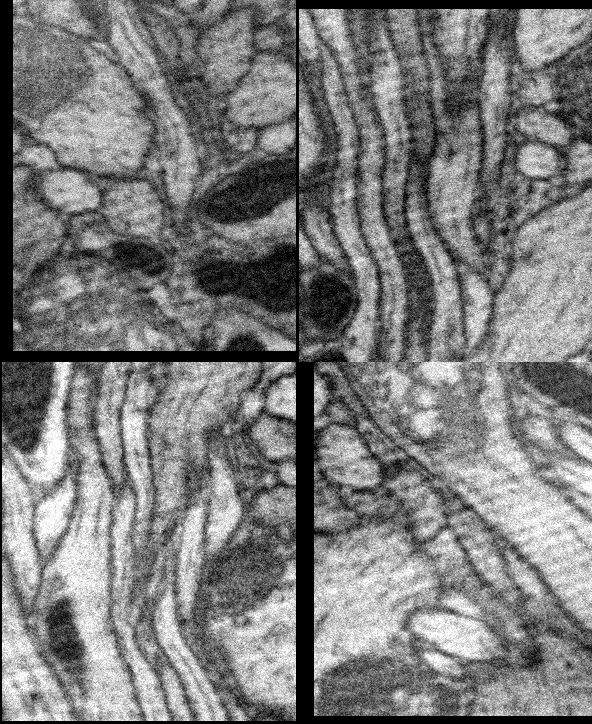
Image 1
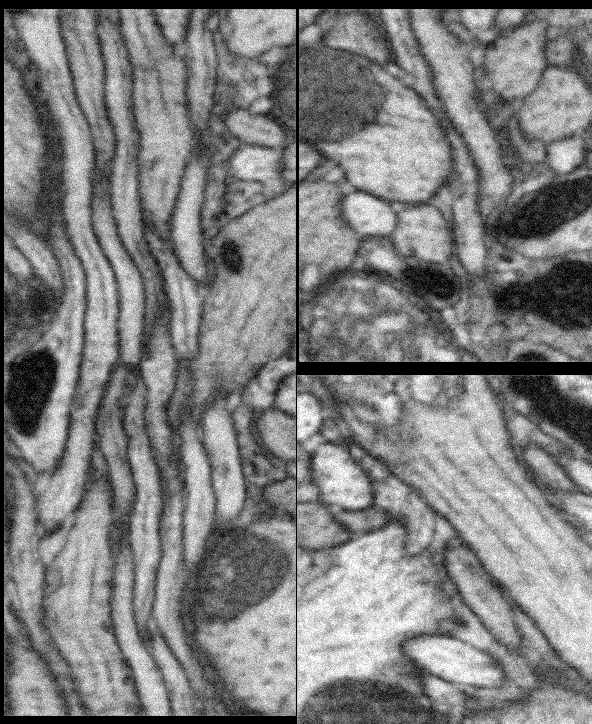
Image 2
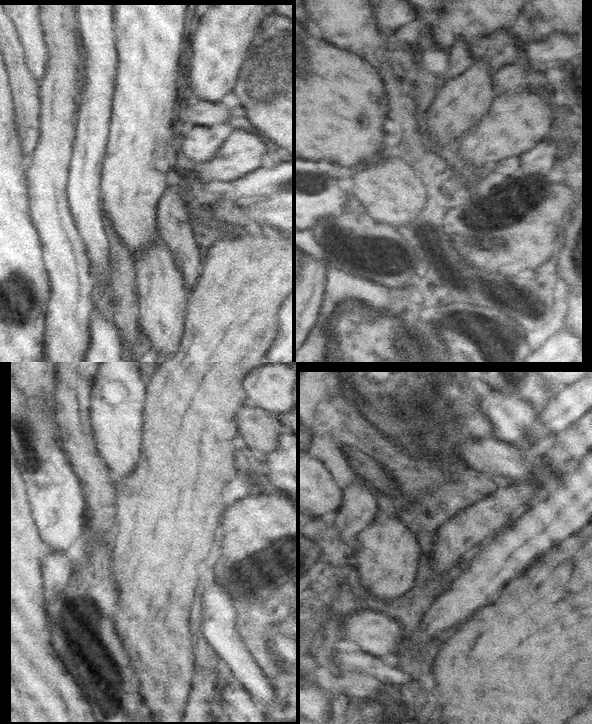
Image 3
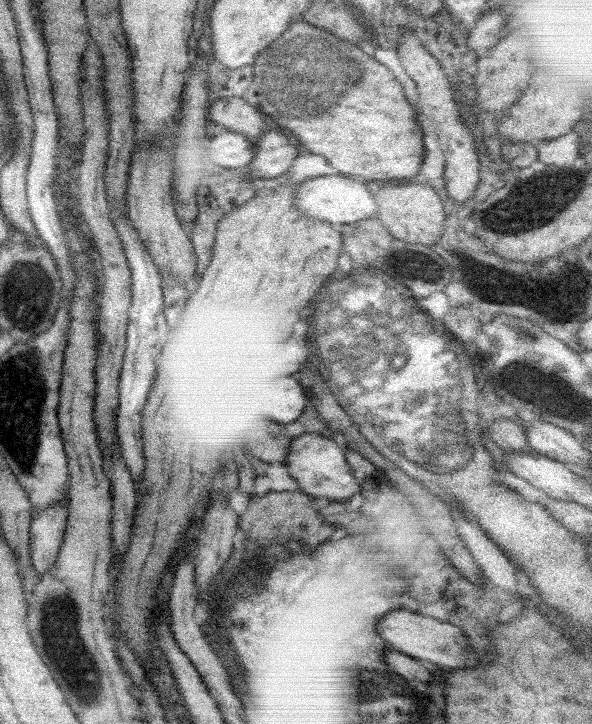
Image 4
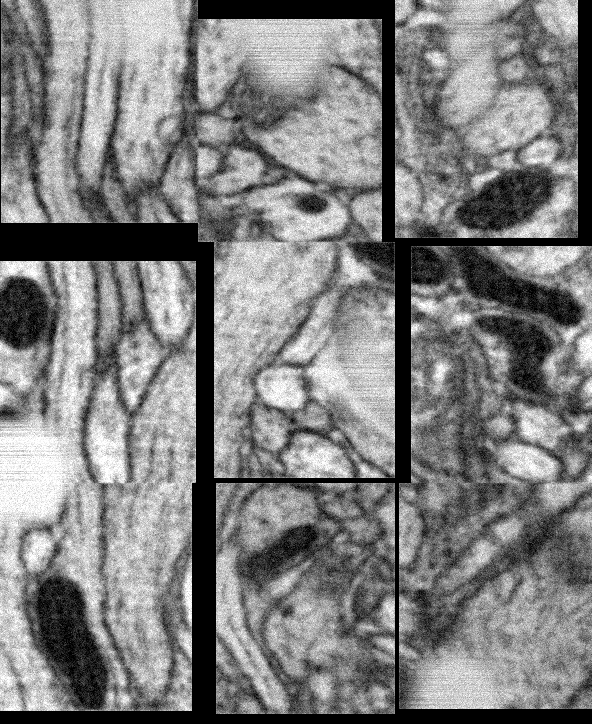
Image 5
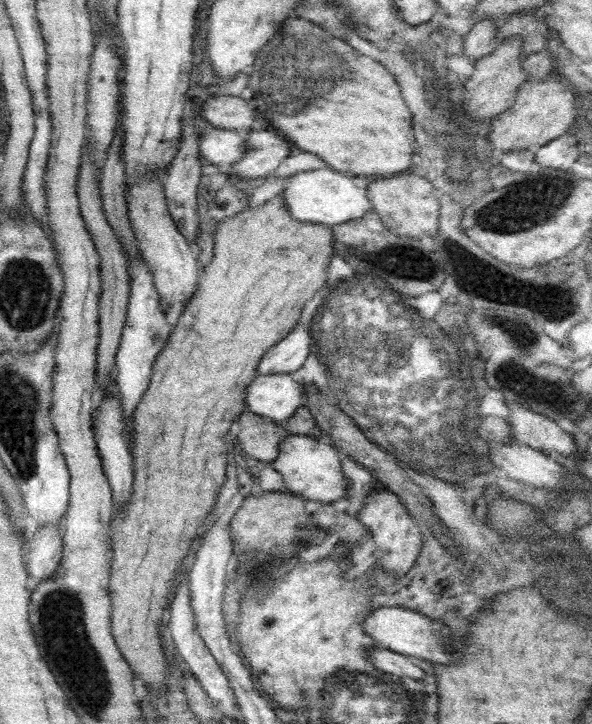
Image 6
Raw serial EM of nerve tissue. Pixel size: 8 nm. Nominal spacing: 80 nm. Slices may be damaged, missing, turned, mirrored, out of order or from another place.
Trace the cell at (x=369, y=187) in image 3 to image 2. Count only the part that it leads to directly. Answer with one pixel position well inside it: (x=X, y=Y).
(x=420, y=232)

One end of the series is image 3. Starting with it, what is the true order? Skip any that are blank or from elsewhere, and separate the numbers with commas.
3, 5, 6, 4, 1, 2

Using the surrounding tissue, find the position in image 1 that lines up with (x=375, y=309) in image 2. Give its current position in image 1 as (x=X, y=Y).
(x=90, y=289)

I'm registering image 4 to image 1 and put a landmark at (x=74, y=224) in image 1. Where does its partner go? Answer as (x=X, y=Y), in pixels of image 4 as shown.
(x=357, y=235)

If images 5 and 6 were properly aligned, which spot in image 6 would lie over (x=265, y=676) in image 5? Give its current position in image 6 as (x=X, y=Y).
(x=247, y=687)

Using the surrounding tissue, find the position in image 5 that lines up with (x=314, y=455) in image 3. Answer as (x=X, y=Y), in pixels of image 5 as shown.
(x=327, y=440)

